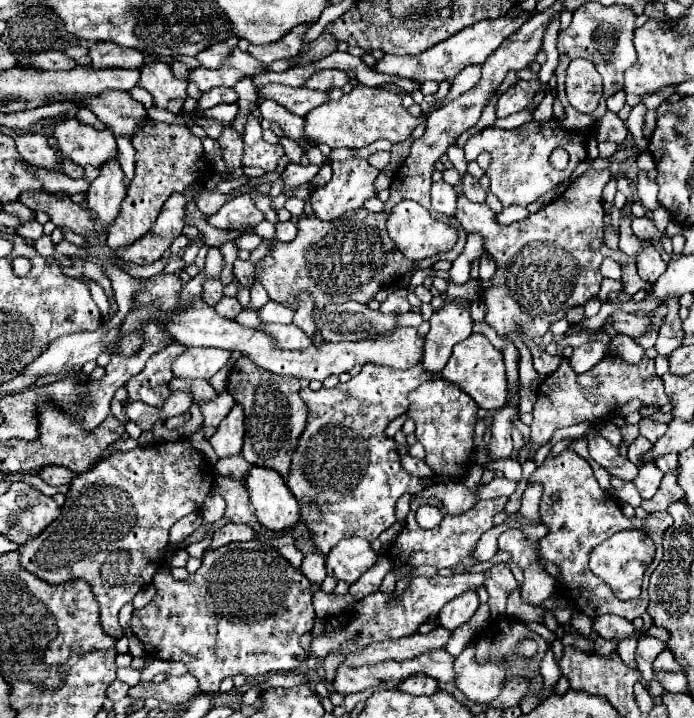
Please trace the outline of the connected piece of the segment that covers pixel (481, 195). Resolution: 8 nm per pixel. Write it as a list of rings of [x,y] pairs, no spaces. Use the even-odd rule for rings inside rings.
[[[464,174],[462,192],[472,202],[484,202],[486,200],[486,192],[480,188],[478,180],[474,180],[474,176],[470,176],[470,174]]]

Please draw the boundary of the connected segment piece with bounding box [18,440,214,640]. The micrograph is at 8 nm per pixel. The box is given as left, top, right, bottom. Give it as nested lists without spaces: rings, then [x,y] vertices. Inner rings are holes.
[[[186,440],[158,442],[146,448],[138,446],[130,452],[114,452],[110,458],[100,460],[92,470],[78,474],[72,480],[62,514],[38,538],[20,546],[20,564],[24,570],[36,574],[48,584],[64,584],[72,578],[84,578],[84,582],[92,586],[92,594],[100,604],[100,626],[108,636],[118,640],[124,636],[118,624],[120,608],[132,602],[132,598],[148,582],[152,582],[154,574],[164,562],[170,526],[192,512],[200,512],[204,498],[212,490],[212,482],[212,464],[208,460],[204,462],[204,456],[198,450],[192,450]]]

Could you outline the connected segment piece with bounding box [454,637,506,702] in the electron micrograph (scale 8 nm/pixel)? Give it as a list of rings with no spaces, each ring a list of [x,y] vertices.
[[[472,637],[463,652],[454,660],[456,686],[474,702],[490,702],[500,694],[506,674],[494,662],[476,664],[476,642],[477,637]]]

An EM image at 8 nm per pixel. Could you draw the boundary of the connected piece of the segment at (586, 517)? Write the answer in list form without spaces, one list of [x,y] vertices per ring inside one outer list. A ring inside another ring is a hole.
[[[564,450],[558,458],[546,458],[546,462],[540,468],[536,468],[534,474],[530,476],[530,484],[532,482],[542,482],[542,486],[544,486],[540,514],[542,514],[542,522],[550,528],[550,532],[542,540],[538,540],[540,542],[540,562],[542,564],[552,562],[558,566],[558,570],[560,570],[558,592],[564,592],[564,594],[570,592],[570,600],[572,600],[574,608],[592,618],[596,618],[600,614],[616,614],[616,616],[632,620],[632,618],[646,614],[649,603],[650,576],[655,570],[656,564],[659,564],[662,559],[663,547],[660,542],[662,534],[646,530],[646,534],[650,534],[650,538],[656,544],[656,558],[652,560],[644,573],[640,598],[622,602],[614,596],[614,592],[598,576],[594,576],[590,572],[588,552],[594,546],[598,546],[600,542],[604,542],[606,538],[610,538],[612,534],[636,528],[636,518],[626,518],[622,514],[616,498],[598,486],[592,466],[586,460],[582,460],[576,452]],[[552,494],[556,494],[558,498],[552,500]]]

